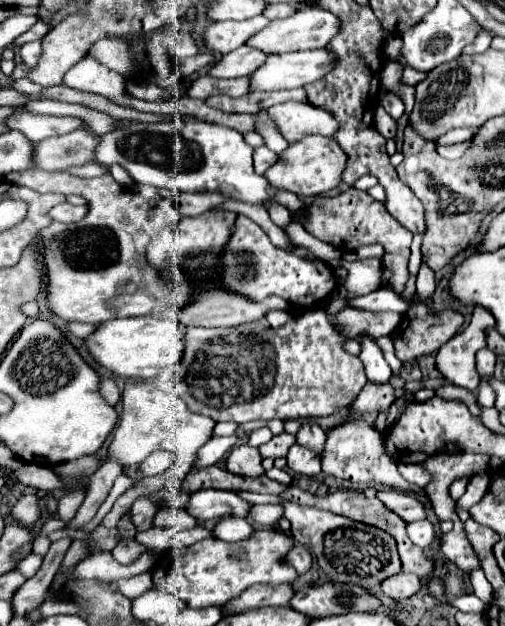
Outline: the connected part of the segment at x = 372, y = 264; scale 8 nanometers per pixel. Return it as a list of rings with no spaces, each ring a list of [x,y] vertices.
[[[343,258],[330,262],[334,269],[348,269],[348,279],[344,283],[350,295],[366,295],[380,287],[380,259],[366,259],[366,261],[348,262]]]

